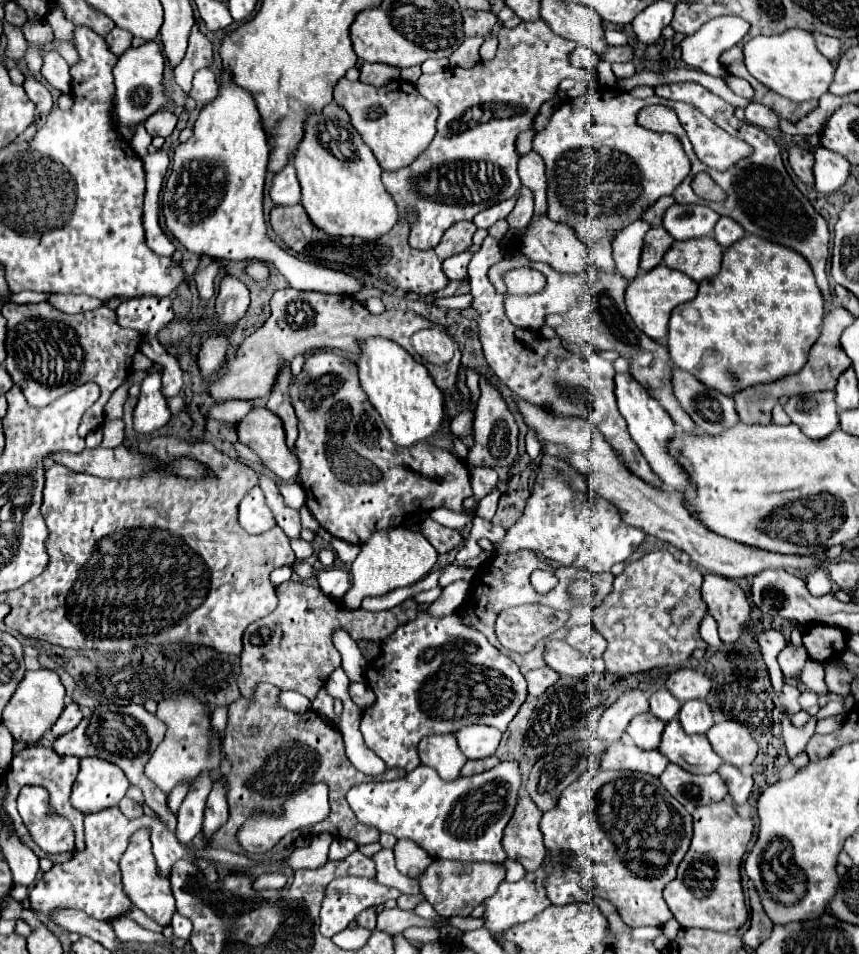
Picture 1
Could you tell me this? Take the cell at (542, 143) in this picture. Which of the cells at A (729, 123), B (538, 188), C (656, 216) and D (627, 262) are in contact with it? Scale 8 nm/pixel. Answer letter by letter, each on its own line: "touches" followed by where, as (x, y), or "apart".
A: touches (674, 100)
B: touches (545, 177)
C: touches (654, 202)
D: touches (626, 226)

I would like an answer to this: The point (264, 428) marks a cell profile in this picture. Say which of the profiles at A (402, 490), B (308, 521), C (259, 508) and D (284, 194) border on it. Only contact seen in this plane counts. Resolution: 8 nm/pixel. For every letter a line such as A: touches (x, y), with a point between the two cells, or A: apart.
A: touches (299, 466)
B: apart
C: apart
D: apart

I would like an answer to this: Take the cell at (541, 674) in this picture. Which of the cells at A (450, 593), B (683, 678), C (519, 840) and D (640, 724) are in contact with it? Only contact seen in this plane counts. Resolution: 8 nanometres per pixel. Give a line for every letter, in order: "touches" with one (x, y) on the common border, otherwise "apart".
A: apart
B: apart
C: apart
D: apart

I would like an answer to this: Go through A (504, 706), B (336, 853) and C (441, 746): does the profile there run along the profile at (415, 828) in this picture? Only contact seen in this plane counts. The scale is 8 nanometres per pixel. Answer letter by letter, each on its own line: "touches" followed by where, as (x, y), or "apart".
A: touches (412, 770)
B: apart
C: touches (438, 773)

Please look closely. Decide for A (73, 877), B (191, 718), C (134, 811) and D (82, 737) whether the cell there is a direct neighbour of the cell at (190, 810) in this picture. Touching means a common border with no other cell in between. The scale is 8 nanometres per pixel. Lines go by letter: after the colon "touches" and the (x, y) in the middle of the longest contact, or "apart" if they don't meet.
A: touches (177, 839)
B: touches (200, 775)
C: apart
D: touches (175, 823)

